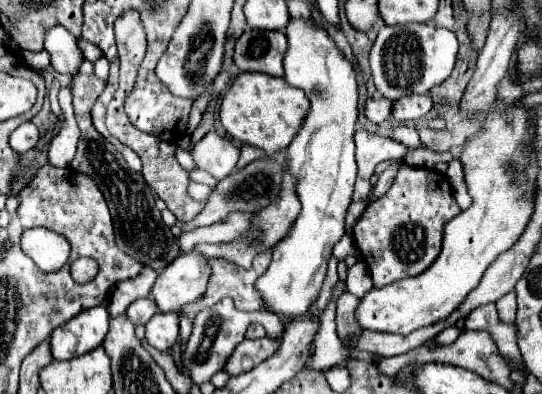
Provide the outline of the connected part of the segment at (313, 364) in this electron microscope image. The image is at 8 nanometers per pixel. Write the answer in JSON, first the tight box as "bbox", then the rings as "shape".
{"bbox":[307,281,349,369],"shape":[[[339,281],[333,291],[333,301],[321,313],[321,329],[315,335],[315,353],[307,361],[309,369],[331,369],[335,365],[343,365],[349,359],[349,351],[339,343],[335,333],[335,301],[345,291],[345,283]]]}

